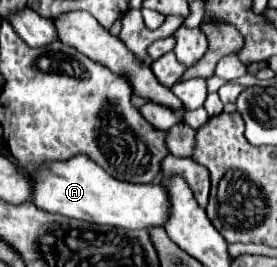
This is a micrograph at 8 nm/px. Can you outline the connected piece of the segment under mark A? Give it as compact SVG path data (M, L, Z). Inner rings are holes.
M76 155L62 163L48 163L42 171L28 171L28 175L34 179L32 203L42 211L122 229L164 227L166 219L170 219L172 203L168 191L162 185L134 185L118 181L86 155Z

